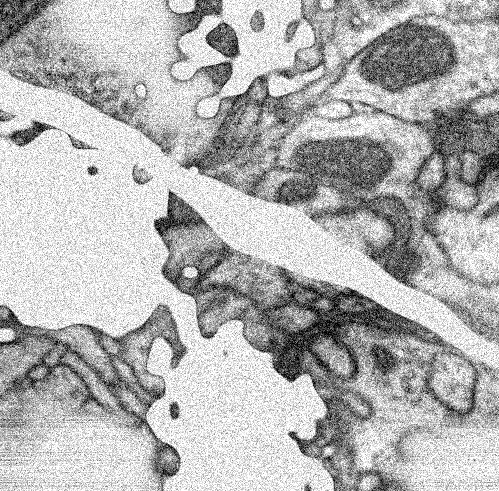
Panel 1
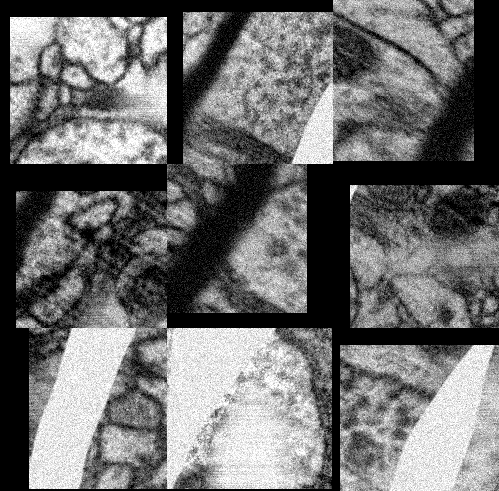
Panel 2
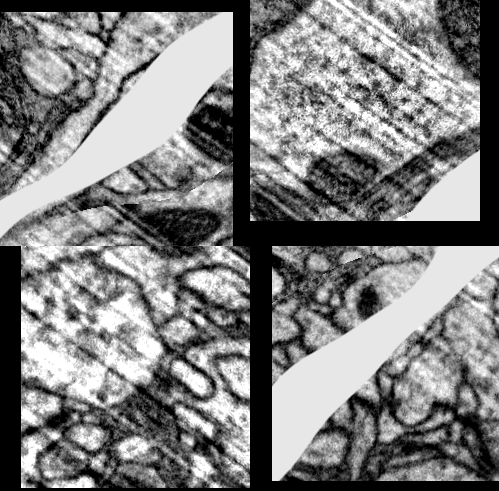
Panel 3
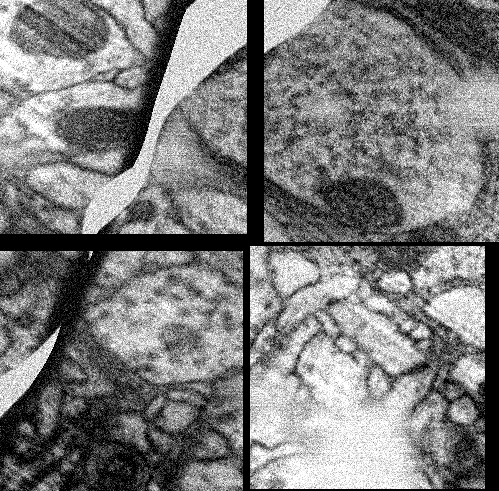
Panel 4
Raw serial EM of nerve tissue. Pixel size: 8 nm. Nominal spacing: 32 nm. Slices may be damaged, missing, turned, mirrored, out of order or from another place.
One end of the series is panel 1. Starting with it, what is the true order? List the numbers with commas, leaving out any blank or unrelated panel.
1, 4, 2, 3

